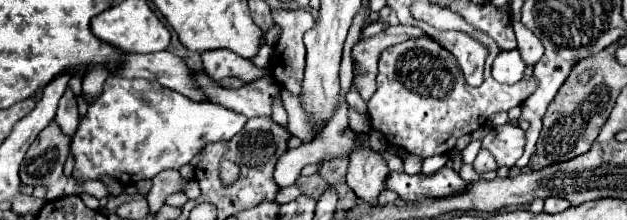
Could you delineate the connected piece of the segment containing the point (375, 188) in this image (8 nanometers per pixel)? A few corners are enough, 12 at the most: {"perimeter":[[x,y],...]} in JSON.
{"perimeter":[[355,136],[347,184],[369,204],[385,190],[385,158]]}

